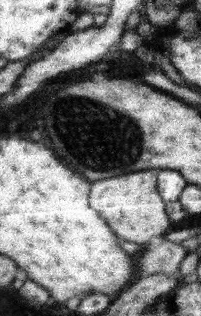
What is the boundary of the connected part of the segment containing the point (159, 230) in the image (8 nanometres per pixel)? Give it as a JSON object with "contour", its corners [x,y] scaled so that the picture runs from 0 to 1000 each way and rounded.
{"contour":[[[766,541],[507,566],[458,585],[458,649],[478,649],[478,661],[537,687],[537,699],[557,699],[557,725],[577,725],[587,747],[716,778],[771,750],[816,750],[856,712],[851,693],[836,693],[826,639],[776,598],[776,566],[786,560]]]}

